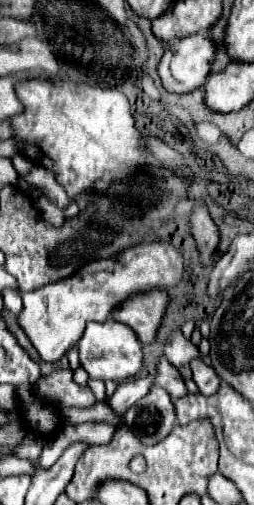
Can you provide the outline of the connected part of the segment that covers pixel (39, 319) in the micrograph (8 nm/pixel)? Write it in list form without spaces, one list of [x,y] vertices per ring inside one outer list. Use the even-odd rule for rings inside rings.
[[[139,243],[119,255],[113,255],[109,259],[99,259],[87,263],[79,268],[75,275],[61,279],[59,283],[49,283],[47,287],[41,287],[39,291],[29,291],[23,293],[23,309],[17,317],[19,327],[25,331],[25,335],[29,337],[29,341],[33,343],[33,347],[37,349],[39,357],[47,363],[51,361],[59,361],[71,347],[77,345],[77,341],[81,339],[87,321],[103,321],[109,319],[113,309],[123,303],[129,295],[139,293],[139,291],[147,291],[151,287],[165,287],[165,285],[177,285],[183,277],[183,255],[179,249],[175,249],[171,243]]]

